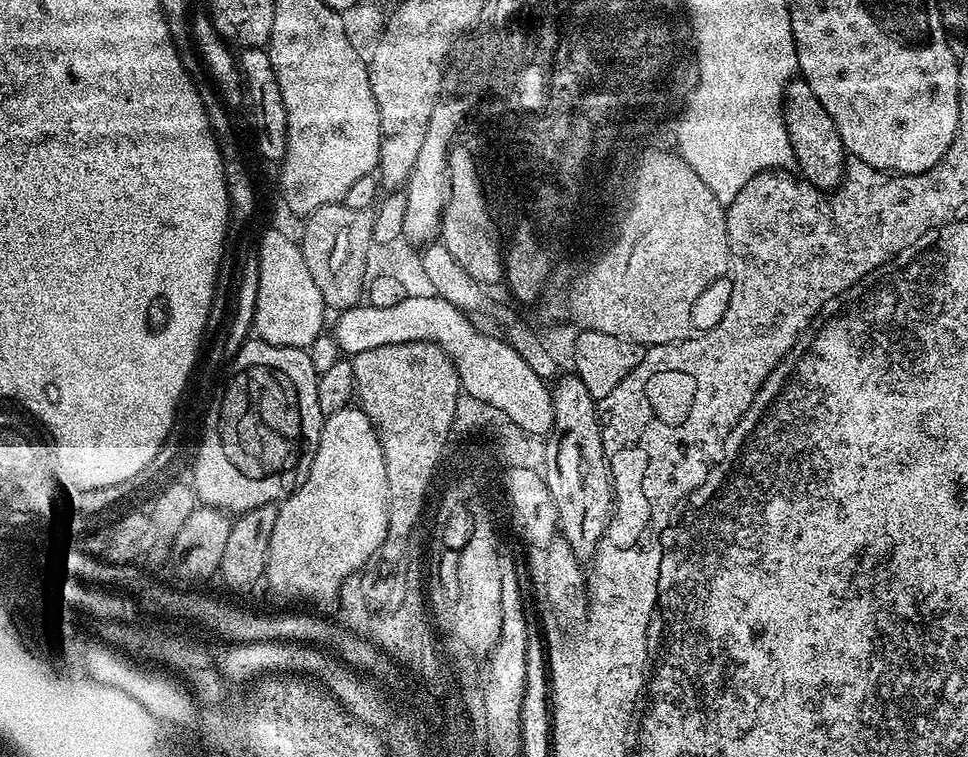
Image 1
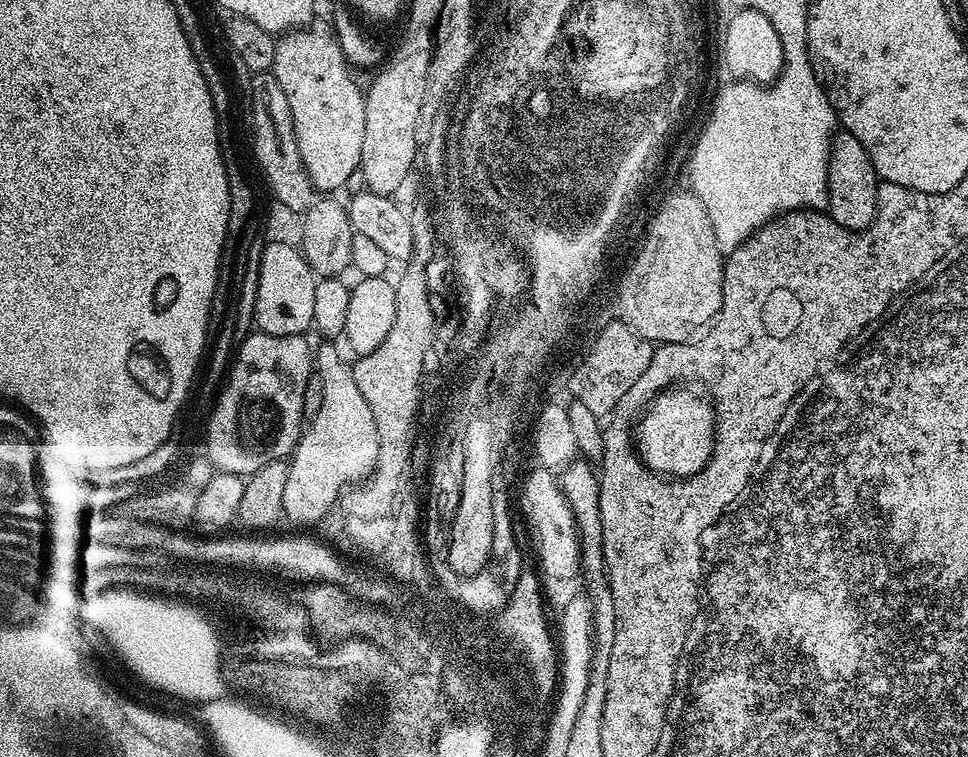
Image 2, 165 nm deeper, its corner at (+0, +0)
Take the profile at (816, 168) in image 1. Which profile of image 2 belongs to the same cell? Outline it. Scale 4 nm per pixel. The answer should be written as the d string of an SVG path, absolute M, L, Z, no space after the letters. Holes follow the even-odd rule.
M843 130L832 137L832 153L828 163L828 206L827 213L838 226L846 226L851 232L862 232L876 217L876 199L881 181L870 162L870 154L854 138L854 134Z

